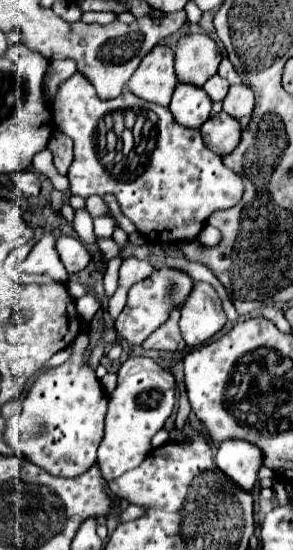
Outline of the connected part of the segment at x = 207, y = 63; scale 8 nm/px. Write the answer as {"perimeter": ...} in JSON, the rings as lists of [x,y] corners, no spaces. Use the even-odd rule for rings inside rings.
{"perimeter":[[[206,34],[182,36],[174,48],[176,76],[180,82],[202,86],[218,70],[222,54],[216,42]]]}

